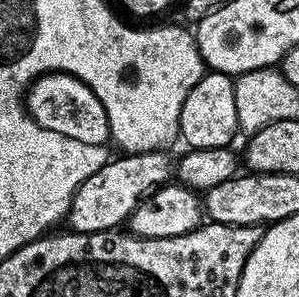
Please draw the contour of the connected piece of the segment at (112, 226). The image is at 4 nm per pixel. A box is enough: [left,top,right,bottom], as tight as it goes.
[67,151,171,233]

